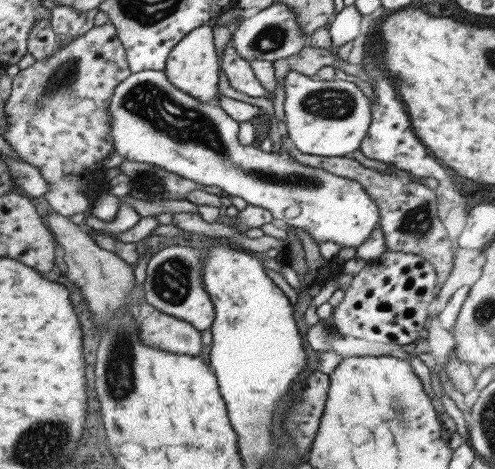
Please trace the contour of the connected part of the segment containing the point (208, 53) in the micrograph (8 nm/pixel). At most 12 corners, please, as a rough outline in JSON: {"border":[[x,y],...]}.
{"border":[[212,24],[183,36],[162,71],[177,90],[218,104]]}

